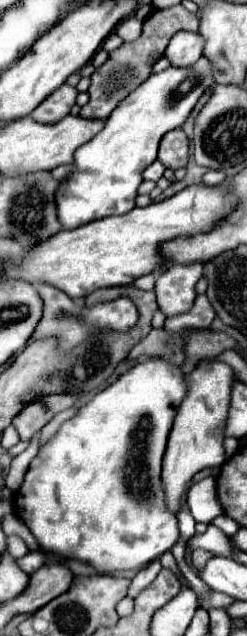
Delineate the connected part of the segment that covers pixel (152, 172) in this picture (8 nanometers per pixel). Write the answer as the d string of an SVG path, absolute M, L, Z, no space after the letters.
M156 160L154 164L150 164L150 166L142 172L142 178L144 178L144 180L154 180L154 182L156 182L156 180L164 174L164 170L166 170L166 168L162 166L162 162Z

